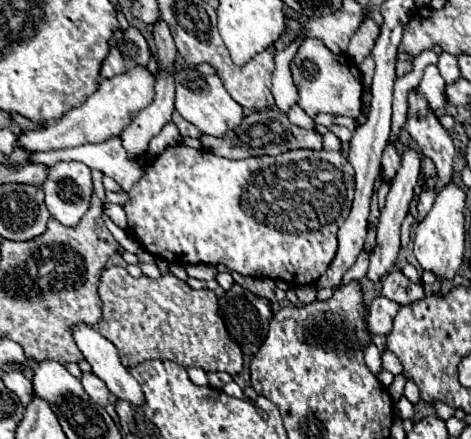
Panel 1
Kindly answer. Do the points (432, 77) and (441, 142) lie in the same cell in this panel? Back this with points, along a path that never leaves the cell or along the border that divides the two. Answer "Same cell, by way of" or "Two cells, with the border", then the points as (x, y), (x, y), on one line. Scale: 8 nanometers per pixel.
Two cells, with the border (417, 87), (419, 88), (421, 95), (424, 95), (425, 99), (428, 99), (429, 109), (432, 112), (434, 112), (434, 114), (437, 117), (439, 117)

